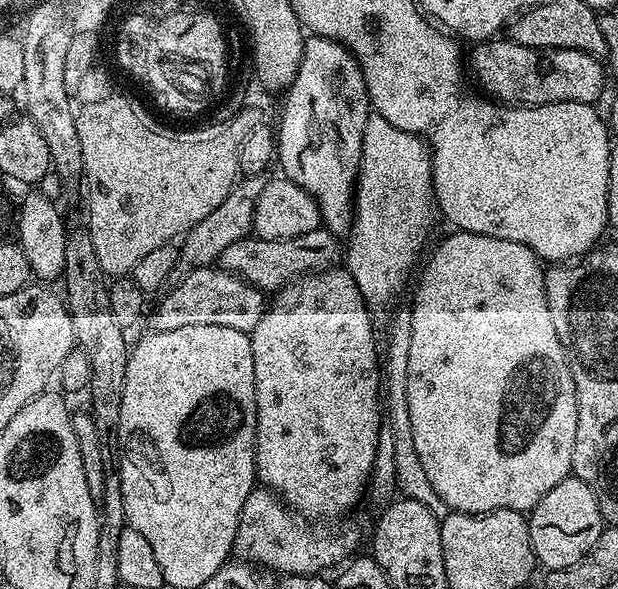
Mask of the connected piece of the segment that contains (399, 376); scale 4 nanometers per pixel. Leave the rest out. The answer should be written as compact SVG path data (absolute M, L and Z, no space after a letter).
M403 308L394 316L389 326L389 344L386 348L384 345L383 354L383 406L387 411L387 425L395 439L393 478L404 497L419 500L419 504L431 508L431 512L440 520L449 515L450 508L437 495L435 488L431 488L431 480L427 480L427 472L423 472L419 452L415 452L415 440L411 440L411 412L407 412L407 356L411 356L411 316L408 309Z

